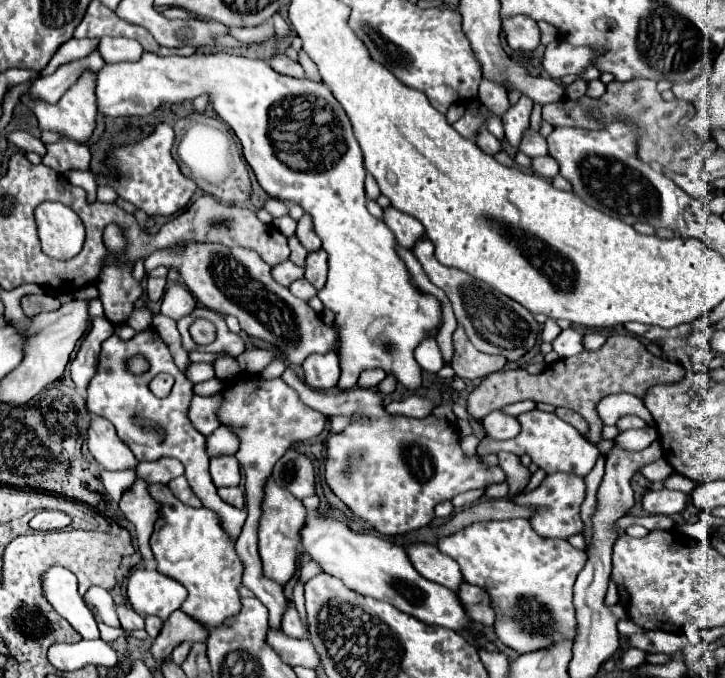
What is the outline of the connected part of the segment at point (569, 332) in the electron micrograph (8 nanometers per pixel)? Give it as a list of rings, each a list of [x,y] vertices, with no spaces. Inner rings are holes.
[[[565,329],[559,333],[559,337],[553,341],[553,349],[559,353],[559,357],[573,357],[583,351],[583,335],[575,329]]]

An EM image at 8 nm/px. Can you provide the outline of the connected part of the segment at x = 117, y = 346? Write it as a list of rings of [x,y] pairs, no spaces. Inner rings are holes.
[[[145,329],[145,331],[139,331],[131,341],[121,341],[117,335],[111,335],[103,343],[99,371],[89,383],[87,409],[89,409],[89,413],[105,417],[115,425],[119,439],[133,451],[137,461],[157,461],[161,457],[179,459],[185,467],[185,477],[187,477],[193,493],[201,499],[203,507],[213,509],[221,517],[221,525],[225,527],[225,531],[237,539],[247,513],[245,513],[245,509],[227,505],[217,495],[217,487],[213,485],[211,475],[209,475],[209,457],[205,453],[205,437],[191,425],[191,421],[187,417],[191,397],[193,397],[193,383],[187,381],[185,375],[177,369],[167,345],[161,341],[157,331]],[[139,353],[145,355],[147,361],[151,363],[149,373],[143,373],[141,377],[129,373],[125,367],[125,361]],[[157,373],[171,373],[175,377],[175,385],[173,385],[169,397],[165,397],[165,399],[157,399],[149,389],[149,381]]]

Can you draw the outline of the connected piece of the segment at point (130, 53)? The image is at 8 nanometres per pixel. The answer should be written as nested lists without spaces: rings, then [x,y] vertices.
[[[103,37],[99,43],[99,53],[105,63],[117,63],[117,61],[137,61],[143,55],[143,49],[133,39]]]

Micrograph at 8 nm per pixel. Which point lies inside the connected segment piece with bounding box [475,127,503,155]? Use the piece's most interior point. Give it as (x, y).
(489, 144)

